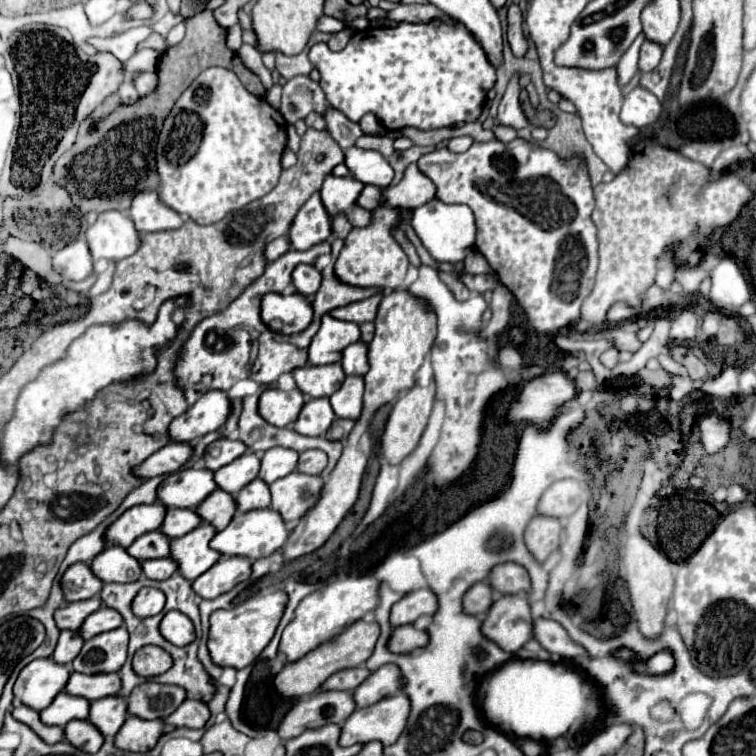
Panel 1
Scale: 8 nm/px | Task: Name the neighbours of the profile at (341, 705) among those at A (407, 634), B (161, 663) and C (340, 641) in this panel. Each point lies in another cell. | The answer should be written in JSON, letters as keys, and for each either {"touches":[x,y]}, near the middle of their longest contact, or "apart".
{"A":"apart","B":"apart","C":{"touches":[306,695]}}

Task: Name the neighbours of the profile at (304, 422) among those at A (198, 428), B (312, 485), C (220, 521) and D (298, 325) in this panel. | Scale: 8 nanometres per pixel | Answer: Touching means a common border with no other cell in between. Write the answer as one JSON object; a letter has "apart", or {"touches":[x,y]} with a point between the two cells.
{"A":"apart","B":"apart","C":"apart","D":"apart"}

